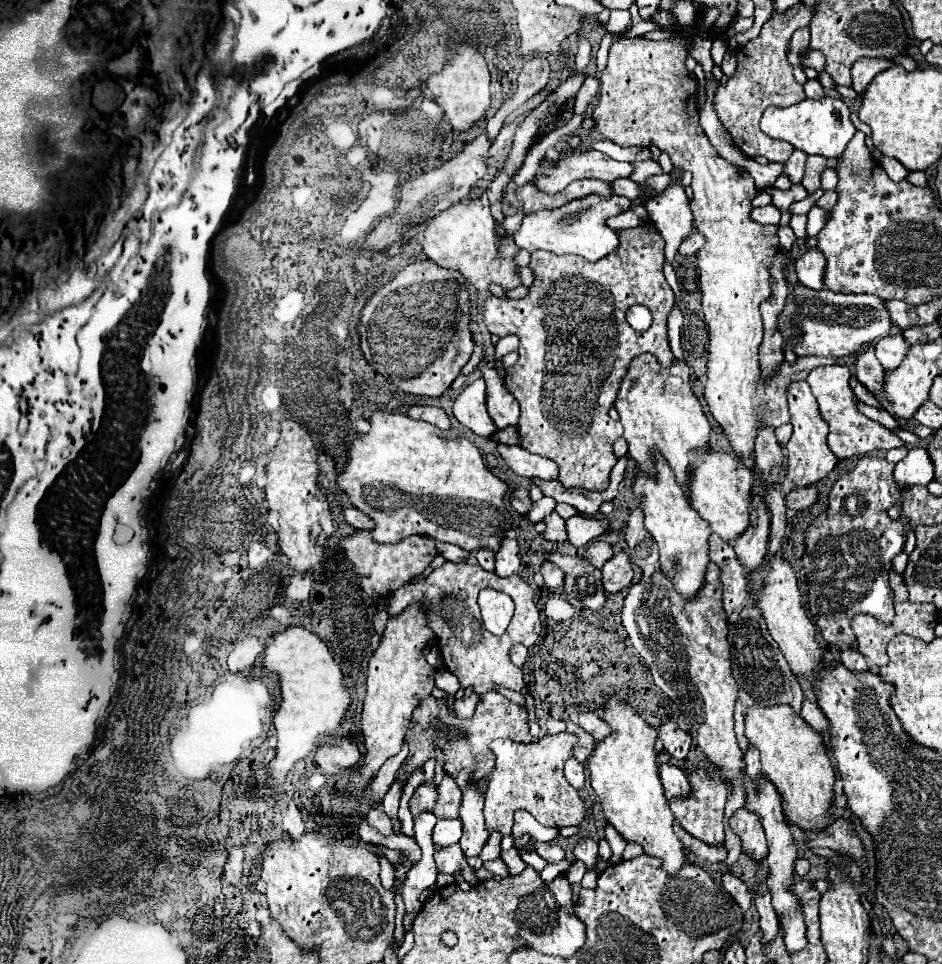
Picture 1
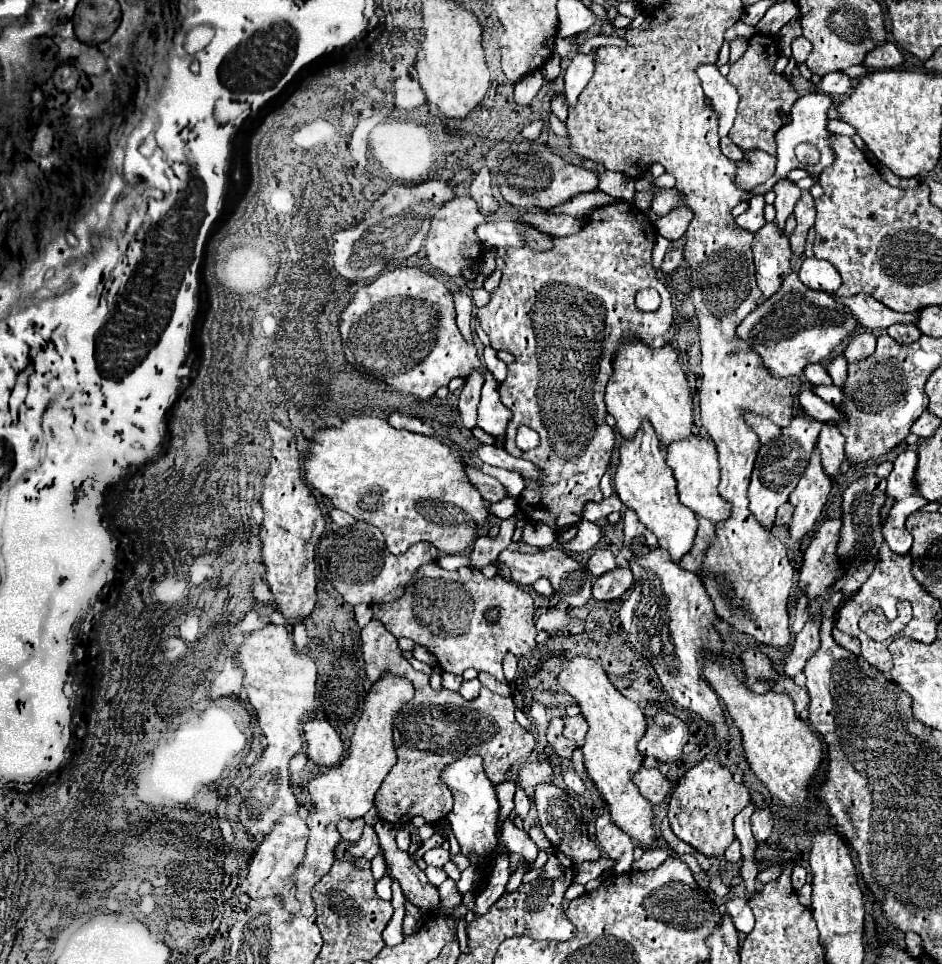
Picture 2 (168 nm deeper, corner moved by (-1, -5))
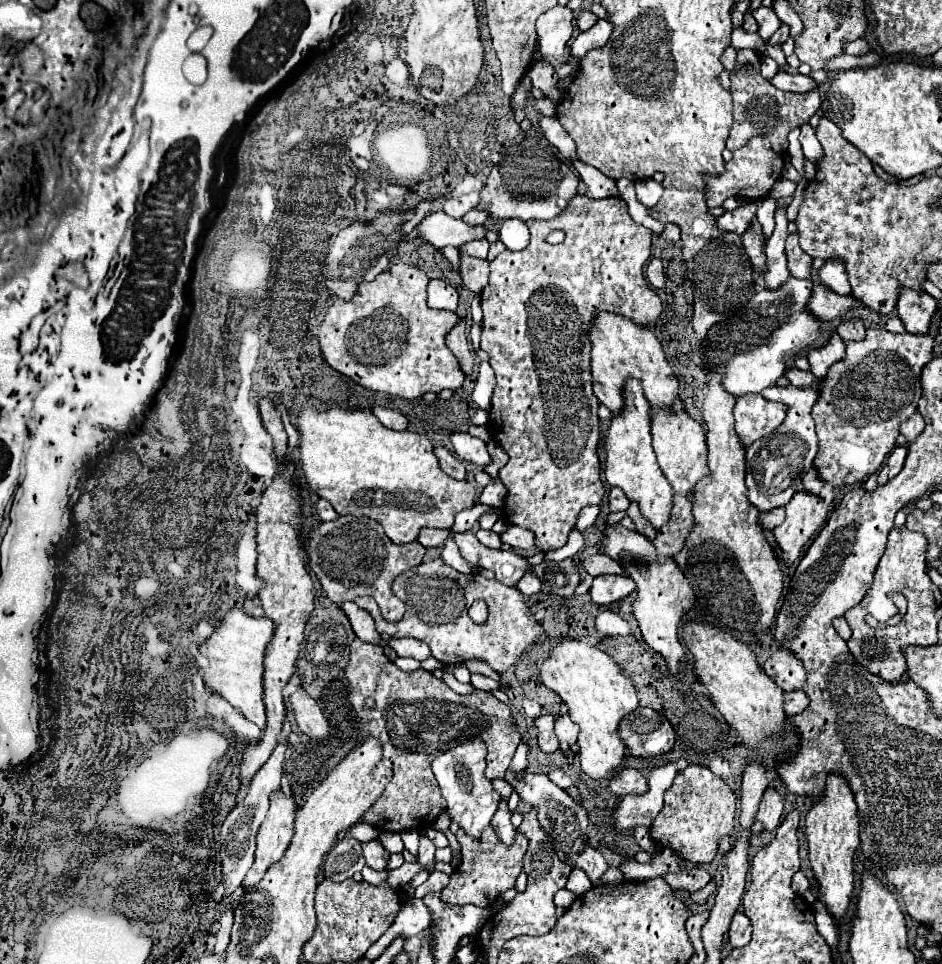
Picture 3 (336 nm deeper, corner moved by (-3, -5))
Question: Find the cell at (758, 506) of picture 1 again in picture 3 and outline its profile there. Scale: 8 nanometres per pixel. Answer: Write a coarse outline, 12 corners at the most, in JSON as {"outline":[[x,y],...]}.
{"outline":[[767,387],[785,421],[745,447],[747,499],[789,503],[817,453],[813,387]]}

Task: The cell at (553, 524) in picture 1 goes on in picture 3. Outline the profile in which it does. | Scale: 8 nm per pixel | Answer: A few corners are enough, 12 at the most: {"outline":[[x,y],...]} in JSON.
{"outline":[[511,525],[501,541],[513,549],[533,549],[533,535]]}

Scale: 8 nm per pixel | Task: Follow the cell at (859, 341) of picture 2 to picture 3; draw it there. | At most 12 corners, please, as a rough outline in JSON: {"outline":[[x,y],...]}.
{"outline":[[845,319],[837,333],[843,341],[861,341],[865,325],[861,319]]}

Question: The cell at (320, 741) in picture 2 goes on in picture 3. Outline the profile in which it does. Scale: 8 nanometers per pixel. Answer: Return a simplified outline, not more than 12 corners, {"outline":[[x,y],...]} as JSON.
{"outline":[[303,687],[289,697],[299,729],[325,739],[329,723]]}

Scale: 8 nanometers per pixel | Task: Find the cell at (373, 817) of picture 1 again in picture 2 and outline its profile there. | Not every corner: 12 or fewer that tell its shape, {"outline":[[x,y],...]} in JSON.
{"outline":[[365,825],[363,839],[349,847],[355,857],[373,859],[379,849],[375,829]]}

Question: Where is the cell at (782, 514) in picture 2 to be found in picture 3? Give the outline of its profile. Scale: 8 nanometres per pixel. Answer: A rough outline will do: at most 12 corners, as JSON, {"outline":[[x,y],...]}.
{"outline":[[783,507],[761,513],[763,529],[773,529],[785,519]]}

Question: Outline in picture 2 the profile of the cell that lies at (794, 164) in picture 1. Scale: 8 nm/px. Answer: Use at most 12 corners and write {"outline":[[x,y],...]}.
{"outline":[[787,177],[773,187],[777,223],[783,229],[801,189]]}

